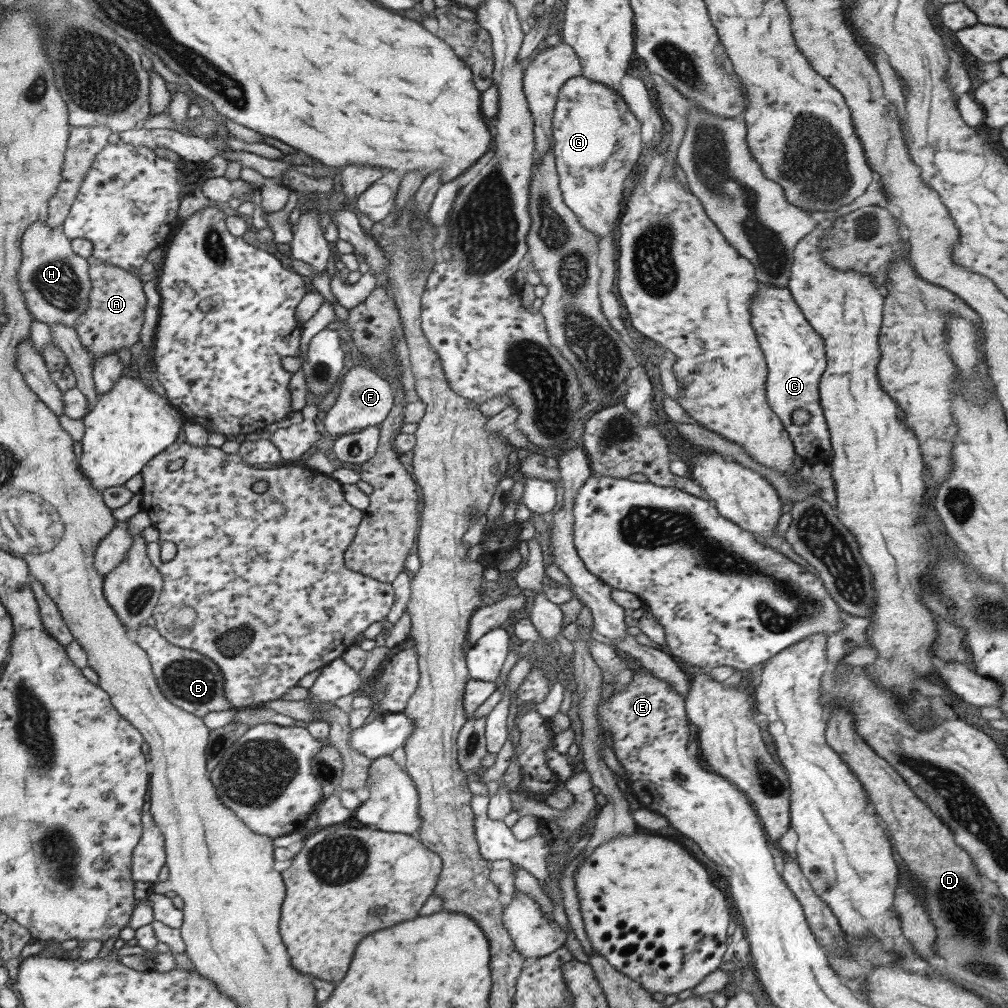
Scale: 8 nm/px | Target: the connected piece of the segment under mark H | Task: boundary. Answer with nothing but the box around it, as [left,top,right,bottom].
[17,222,91,328]

